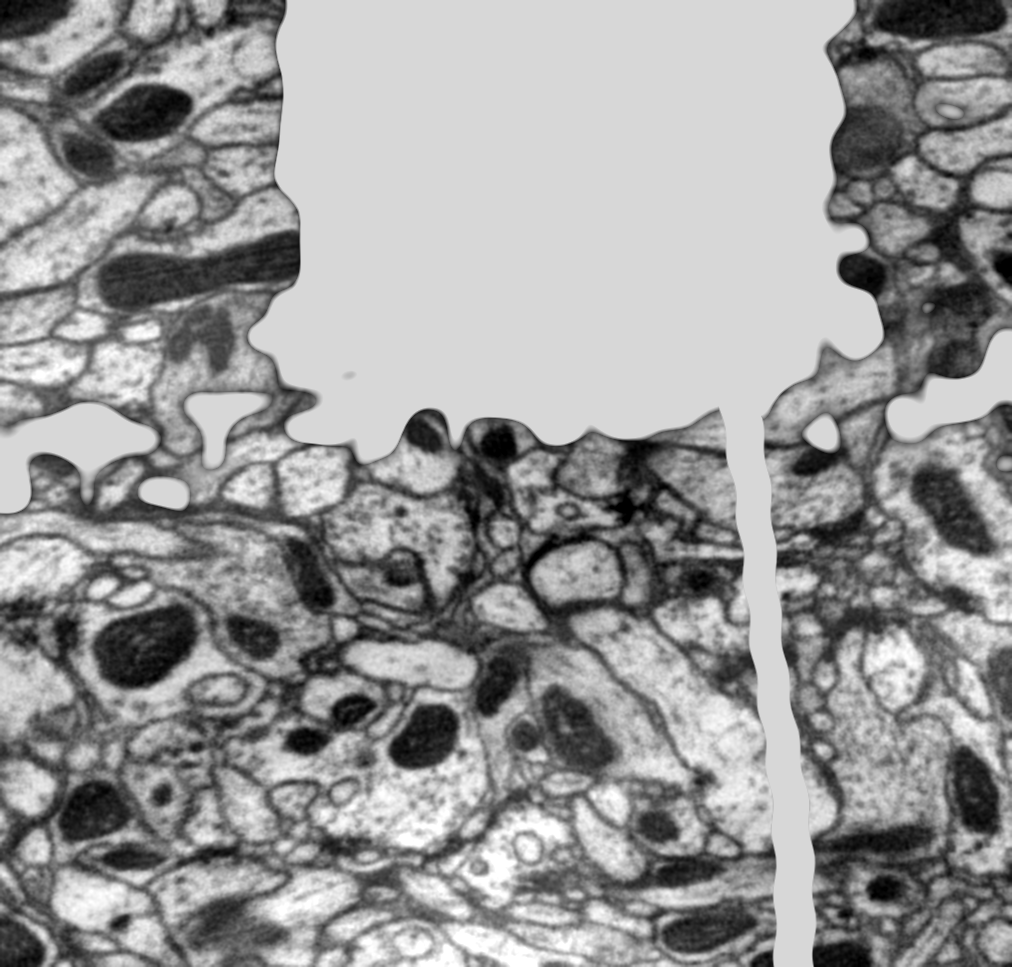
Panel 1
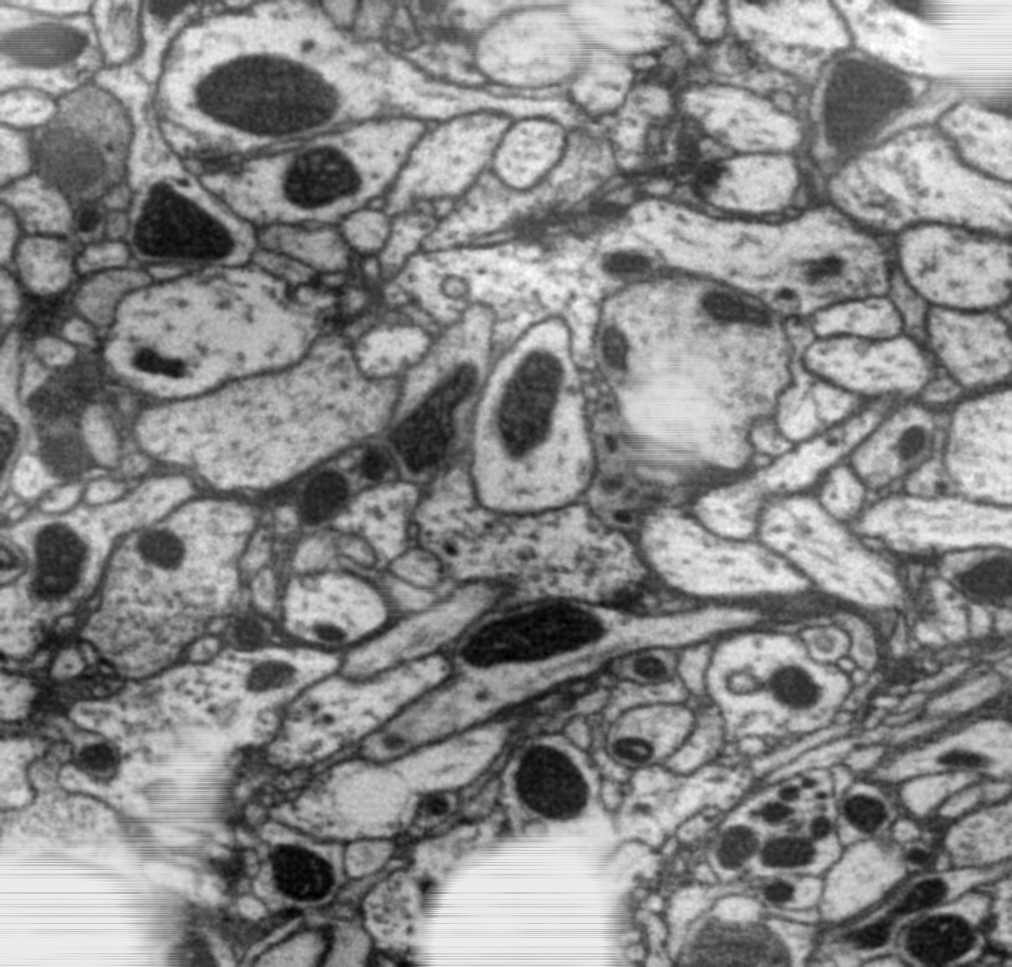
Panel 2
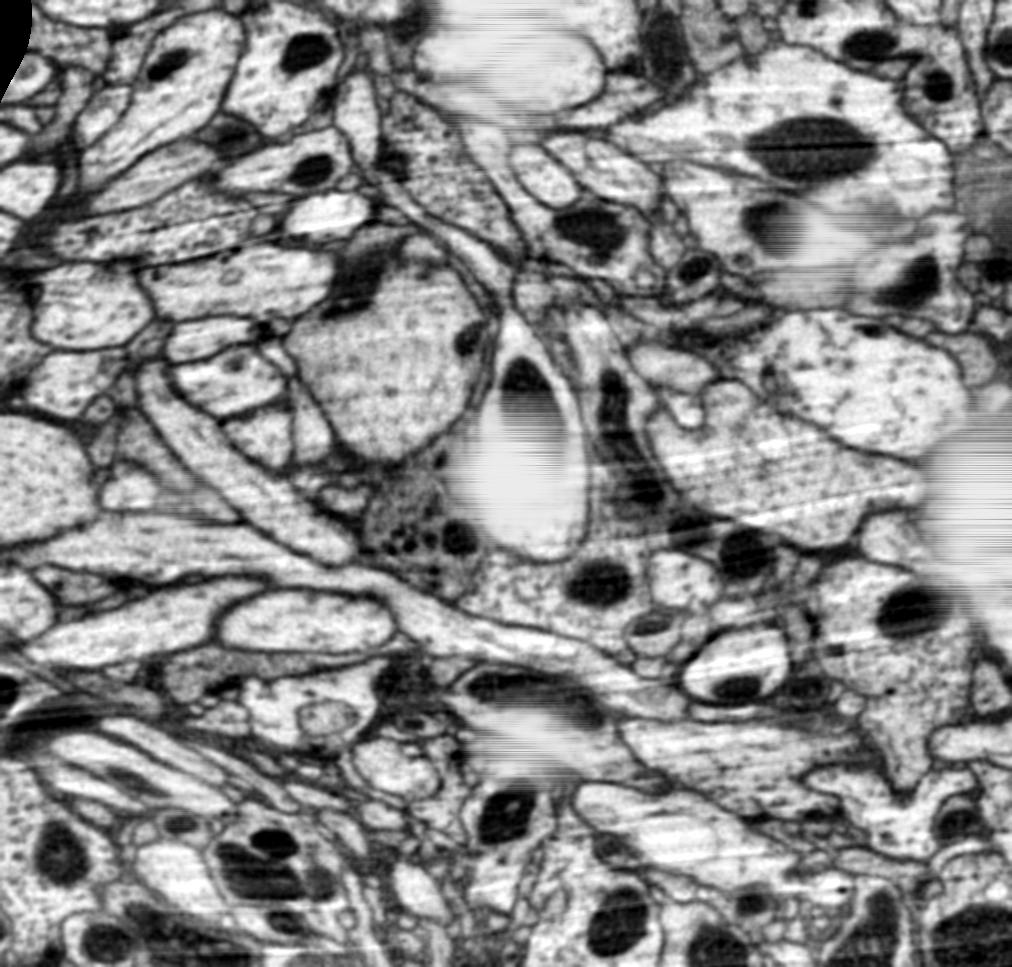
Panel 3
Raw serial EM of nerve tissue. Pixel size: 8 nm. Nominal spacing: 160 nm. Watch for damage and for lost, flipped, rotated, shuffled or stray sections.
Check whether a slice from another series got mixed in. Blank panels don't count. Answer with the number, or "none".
none

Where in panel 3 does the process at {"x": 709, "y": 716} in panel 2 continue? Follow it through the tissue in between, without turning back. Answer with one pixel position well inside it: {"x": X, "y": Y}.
{"x": 377, "y": 816}

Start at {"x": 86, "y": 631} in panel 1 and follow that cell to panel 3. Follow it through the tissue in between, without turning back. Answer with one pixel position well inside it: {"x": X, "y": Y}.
{"x": 273, "y": 703}

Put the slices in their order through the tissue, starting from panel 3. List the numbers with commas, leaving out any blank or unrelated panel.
3, 2, 1

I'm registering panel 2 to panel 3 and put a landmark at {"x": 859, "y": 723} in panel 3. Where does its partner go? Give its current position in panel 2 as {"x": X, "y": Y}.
{"x": 201, "y": 669}

